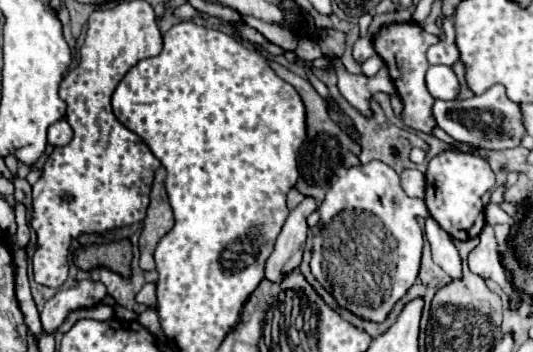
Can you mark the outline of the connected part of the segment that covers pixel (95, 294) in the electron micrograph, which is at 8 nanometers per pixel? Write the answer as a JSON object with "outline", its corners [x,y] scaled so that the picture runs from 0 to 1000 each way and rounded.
{"outline":[[[156,795],[141,818],[103,835],[96,852],[88,852],[84,875],[77,881],[81,949],[99,949],[137,881],[171,875],[186,864],[197,835],[201,835],[197,813],[189,801],[171,801],[171,795]]]}

